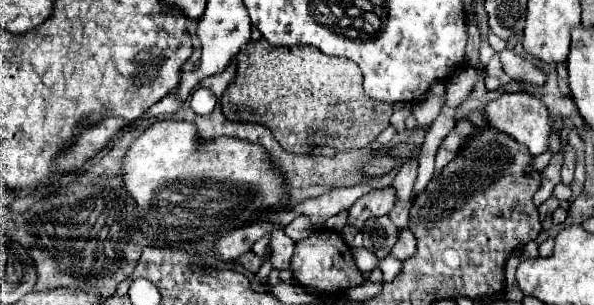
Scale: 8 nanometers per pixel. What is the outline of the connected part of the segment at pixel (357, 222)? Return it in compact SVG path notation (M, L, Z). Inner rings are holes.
M383 188L383 190L373 190L371 194L359 198L351 208L347 216L347 224L363 230L365 222L371 216L385 216L391 212L395 204L395 190L393 188Z

